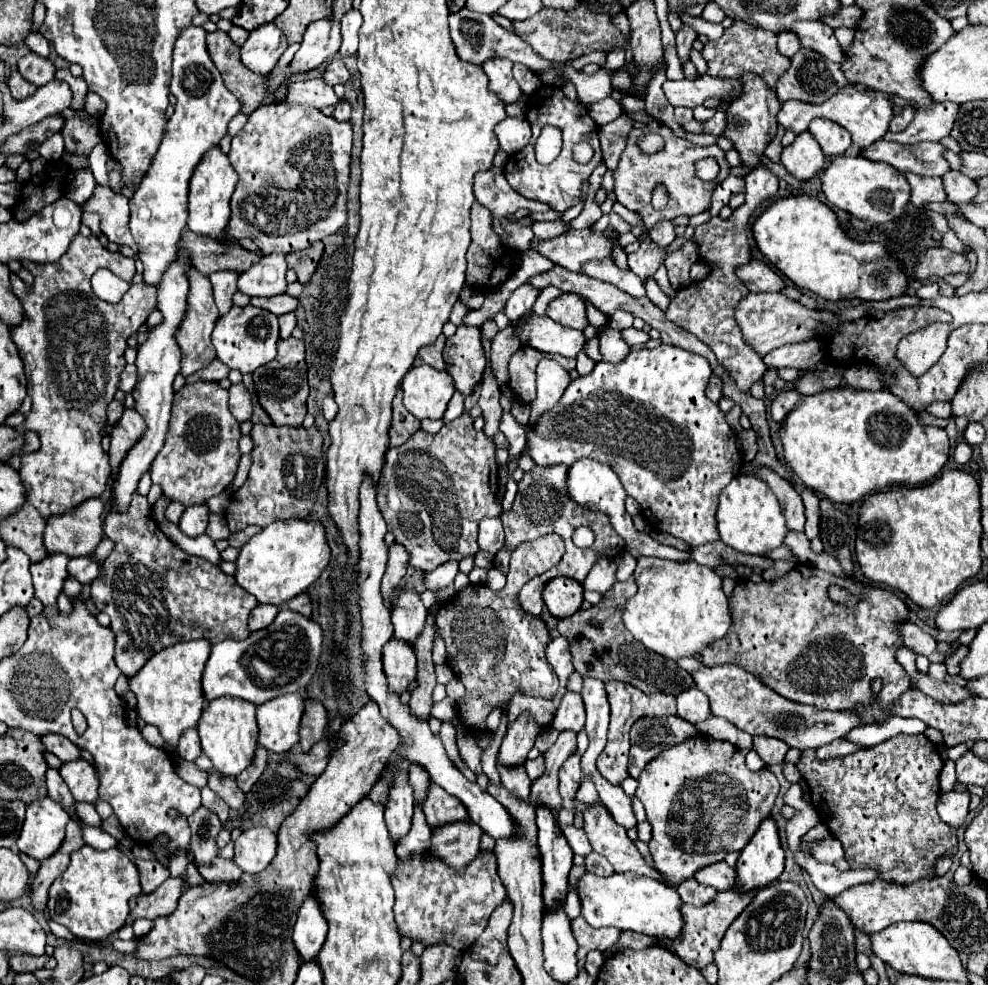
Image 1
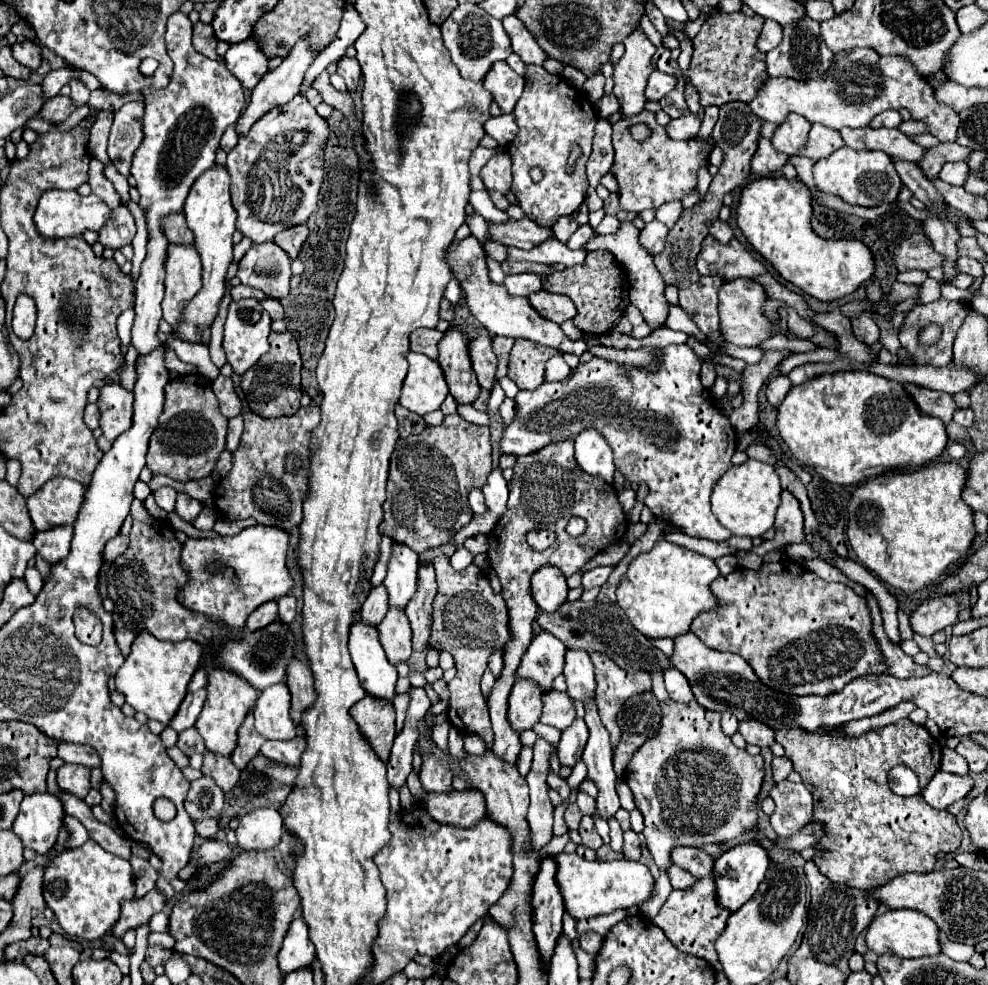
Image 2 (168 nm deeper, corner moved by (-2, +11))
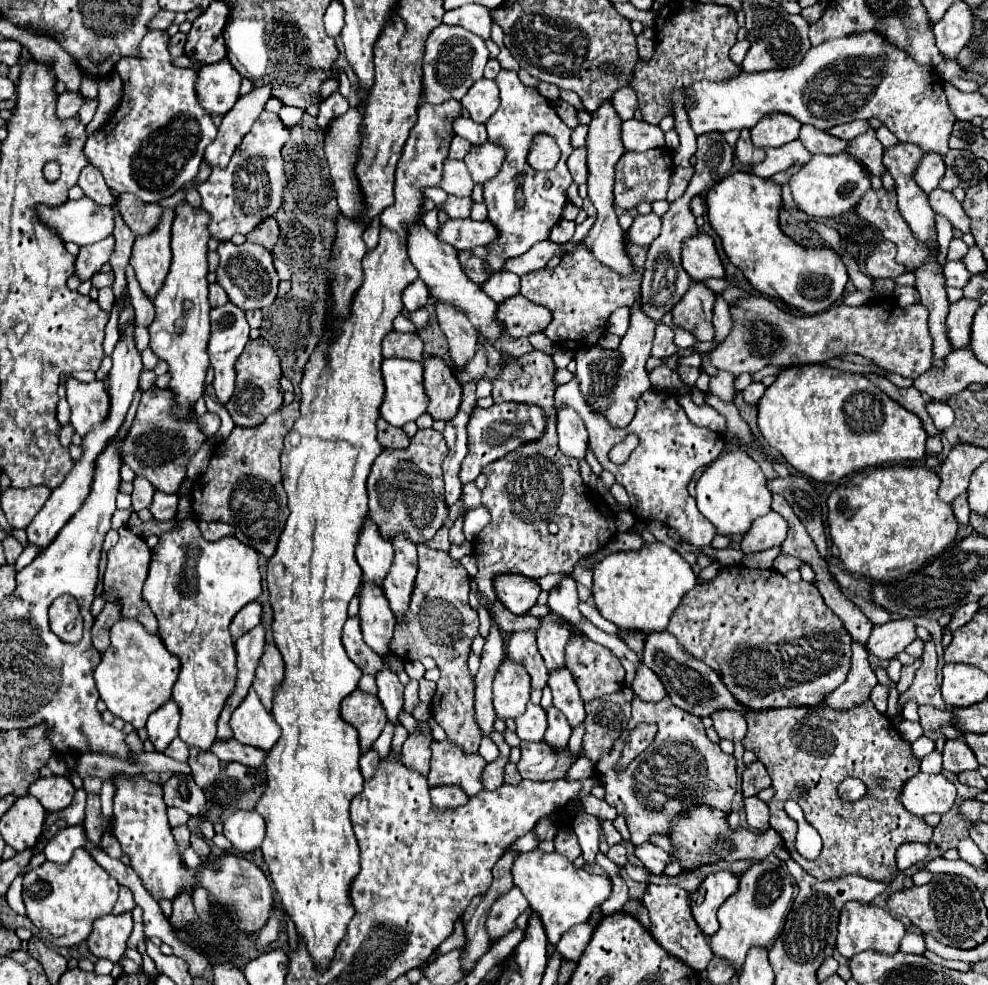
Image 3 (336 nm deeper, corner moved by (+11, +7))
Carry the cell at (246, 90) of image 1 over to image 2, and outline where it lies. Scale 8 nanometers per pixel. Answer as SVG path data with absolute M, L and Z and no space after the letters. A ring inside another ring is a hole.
M203 22L193 24L193 48L195 48L199 54L203 54L203 56L207 56L207 58L211 58L211 60L223 62L223 58L219 58L219 56L215 54L215 46L217 46L217 40L215 40L215 36L213 36L211 24L203 24Z

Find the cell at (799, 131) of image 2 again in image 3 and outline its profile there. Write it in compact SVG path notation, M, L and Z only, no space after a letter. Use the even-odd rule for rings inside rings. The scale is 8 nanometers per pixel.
M774 114L774 116L764 116L762 122L758 122L750 134L752 134L752 142L758 148L776 148L776 146L784 146L790 140L796 140L800 134L802 124L798 124L798 120L794 120L792 116L782 116L782 114Z

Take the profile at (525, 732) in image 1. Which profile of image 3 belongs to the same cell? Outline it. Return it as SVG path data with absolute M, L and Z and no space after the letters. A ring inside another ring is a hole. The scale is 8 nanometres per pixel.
M508 658L502 662L498 676L494 678L494 710L498 718L518 718L526 712L530 702L530 676L520 664L512 664Z

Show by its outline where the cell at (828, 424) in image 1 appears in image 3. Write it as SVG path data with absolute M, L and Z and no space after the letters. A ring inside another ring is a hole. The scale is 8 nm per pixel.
M822 364L790 366L782 370L776 382L768 386L766 396L762 396L758 402L758 428L768 446L780 452L794 470L826 484L840 482L842 478L866 468L914 462L926 456L928 434L922 426L922 420L914 412L902 408L868 378Z

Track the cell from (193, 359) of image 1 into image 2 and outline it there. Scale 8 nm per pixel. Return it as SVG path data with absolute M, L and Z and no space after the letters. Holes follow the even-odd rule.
M171 244L165 264L165 298L163 318L175 328L181 310L201 288L201 260L191 244Z

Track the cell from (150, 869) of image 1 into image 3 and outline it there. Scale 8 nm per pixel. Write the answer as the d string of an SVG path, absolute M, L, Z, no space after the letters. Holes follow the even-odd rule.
M120 886L120 896L118 902L114 906L114 914L122 914L122 912L130 912L134 908L134 894L130 888Z

